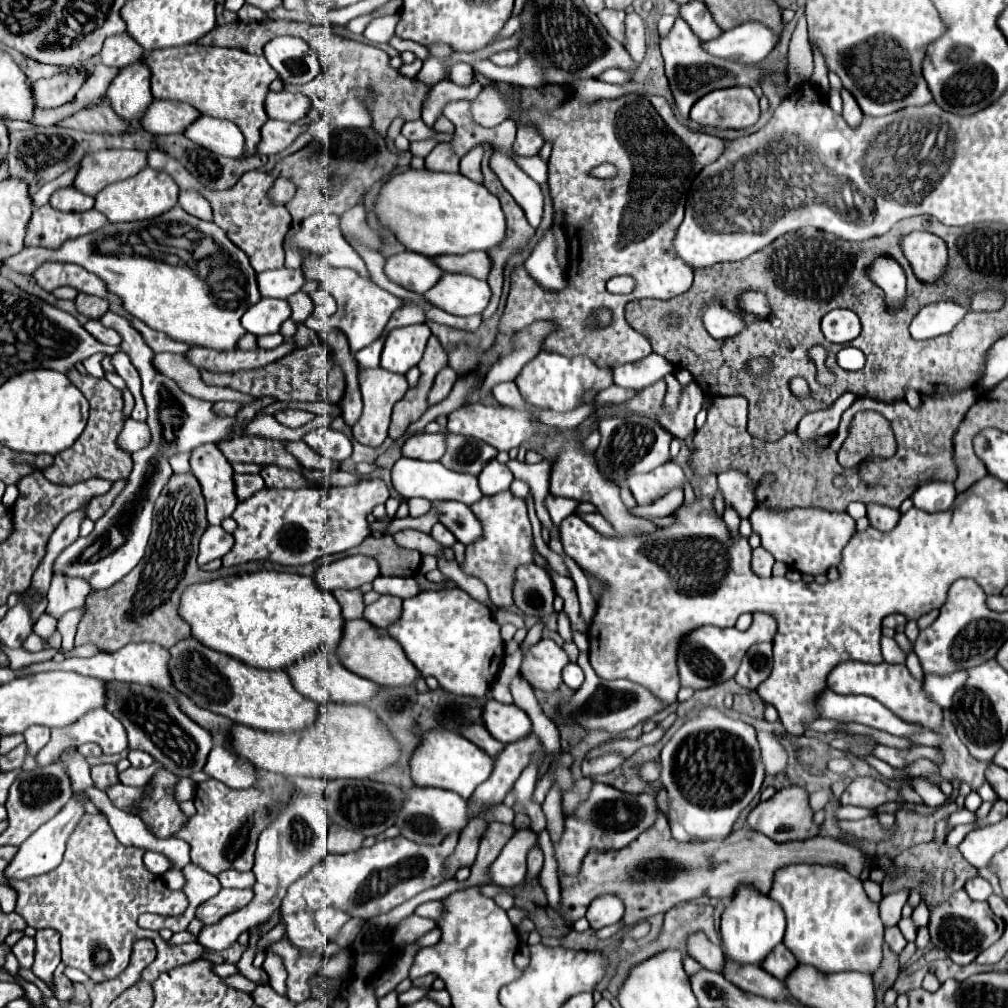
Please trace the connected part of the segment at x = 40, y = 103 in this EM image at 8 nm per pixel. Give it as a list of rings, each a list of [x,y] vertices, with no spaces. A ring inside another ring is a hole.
[[[55,75],[51,79],[31,83],[35,109],[55,109],[69,103],[83,83],[85,79],[77,79],[77,75]]]

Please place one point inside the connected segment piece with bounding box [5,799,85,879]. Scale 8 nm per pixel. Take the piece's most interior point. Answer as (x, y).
(43, 851)

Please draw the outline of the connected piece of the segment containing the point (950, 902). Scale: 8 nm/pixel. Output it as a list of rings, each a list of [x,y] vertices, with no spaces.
[[[959,889],[953,891],[947,901],[943,901],[937,907],[929,907],[929,933],[931,941],[937,949],[943,949],[951,961],[957,965],[967,965],[975,961],[975,957],[997,943],[1005,931],[1005,923],[1001,919],[995,919],[993,911],[985,901],[973,901],[969,895]]]

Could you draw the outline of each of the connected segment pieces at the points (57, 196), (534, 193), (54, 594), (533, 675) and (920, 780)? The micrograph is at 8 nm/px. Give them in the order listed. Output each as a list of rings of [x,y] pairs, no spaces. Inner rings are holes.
[[[73,187],[59,189],[51,195],[51,207],[57,211],[63,211],[63,213],[83,213],[83,211],[93,209],[93,203],[95,203],[93,197],[81,195]]]
[[[493,147],[489,167],[499,177],[503,187],[513,195],[513,199],[523,207],[527,221],[537,227],[543,215],[543,193],[539,185],[533,183],[529,175],[525,175],[525,171],[513,161],[513,157],[509,157],[497,147]]]
[[[55,575],[47,591],[47,599],[49,599],[47,613],[59,619],[63,613],[81,607],[89,591],[91,587],[83,579],[61,579],[59,575]]]
[[[541,639],[523,651],[521,675],[533,689],[553,693],[563,683],[561,669],[569,663],[567,653],[551,639]]]
[[[921,776],[913,779],[913,788],[920,795],[923,803],[930,807],[942,805],[949,799],[949,796],[943,794],[938,786]]]

